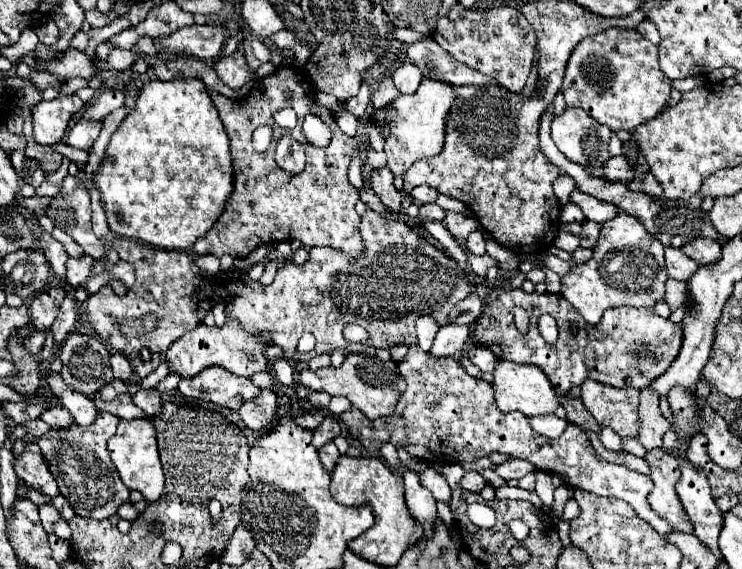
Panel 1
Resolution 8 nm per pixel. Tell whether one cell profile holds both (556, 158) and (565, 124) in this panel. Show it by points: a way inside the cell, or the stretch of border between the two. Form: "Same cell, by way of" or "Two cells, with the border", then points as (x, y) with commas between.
Two cells, with the border (554, 117), (550, 125), (550, 131), (560, 153), (563, 153), (564, 157), (568, 158), (568, 161), (584, 166), (589, 176), (607, 179)

